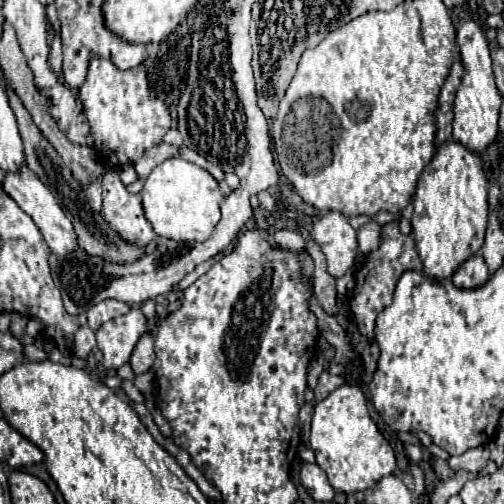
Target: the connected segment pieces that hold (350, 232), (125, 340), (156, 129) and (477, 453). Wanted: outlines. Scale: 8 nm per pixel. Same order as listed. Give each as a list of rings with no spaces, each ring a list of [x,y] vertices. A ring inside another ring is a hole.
[[[329,211],[313,223],[313,239],[325,253],[327,271],[333,277],[345,275],[345,271],[355,263],[359,253],[357,231],[349,225],[349,219],[343,213]]]
[[[131,307],[129,313],[103,323],[97,329],[97,347],[103,351],[103,367],[119,369],[129,361],[137,339],[145,333],[145,315]]]
[[[93,59],[87,79],[79,87],[79,99],[91,127],[97,161],[107,169],[133,165],[147,149],[161,145],[163,135],[171,127],[177,127],[177,121],[171,115],[171,107],[151,87],[145,65],[121,71],[109,59]]]
[[[481,445],[481,447],[475,447],[475,449],[469,449],[465,451],[463,455],[457,455],[457,457],[451,457],[449,459],[449,467],[453,471],[459,471],[459,469],[467,469],[471,473],[479,473],[485,469],[489,461],[489,447],[487,445]]]

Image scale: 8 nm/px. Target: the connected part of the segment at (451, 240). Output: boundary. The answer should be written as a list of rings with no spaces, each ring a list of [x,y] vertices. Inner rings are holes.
[[[445,143],[423,169],[413,197],[413,239],[423,261],[423,273],[431,279],[451,279],[465,259],[479,253],[487,227],[489,179],[481,157],[461,143]]]

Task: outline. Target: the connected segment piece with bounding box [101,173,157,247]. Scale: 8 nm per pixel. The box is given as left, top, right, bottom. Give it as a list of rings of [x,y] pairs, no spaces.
[[[107,173],[103,185],[103,211],[105,221],[129,243],[147,247],[157,239],[141,207],[141,195],[133,195],[125,189],[119,175]]]

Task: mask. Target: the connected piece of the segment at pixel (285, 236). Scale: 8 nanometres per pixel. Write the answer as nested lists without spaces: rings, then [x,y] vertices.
[[[277,229],[273,237],[275,237],[275,241],[277,241],[279,247],[287,247],[287,249],[291,249],[295,253],[301,251],[301,249],[305,249],[305,239],[301,237],[299,231],[293,231],[293,229]]]

